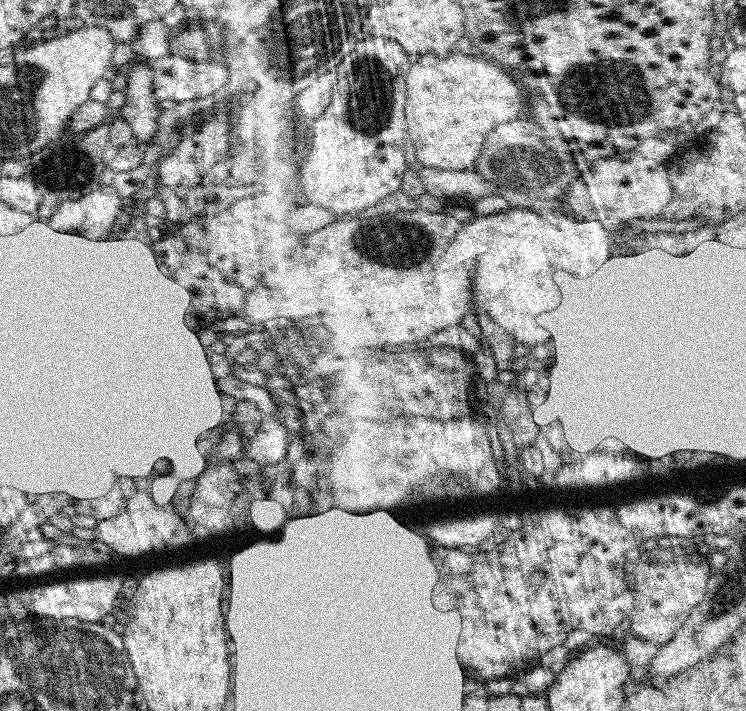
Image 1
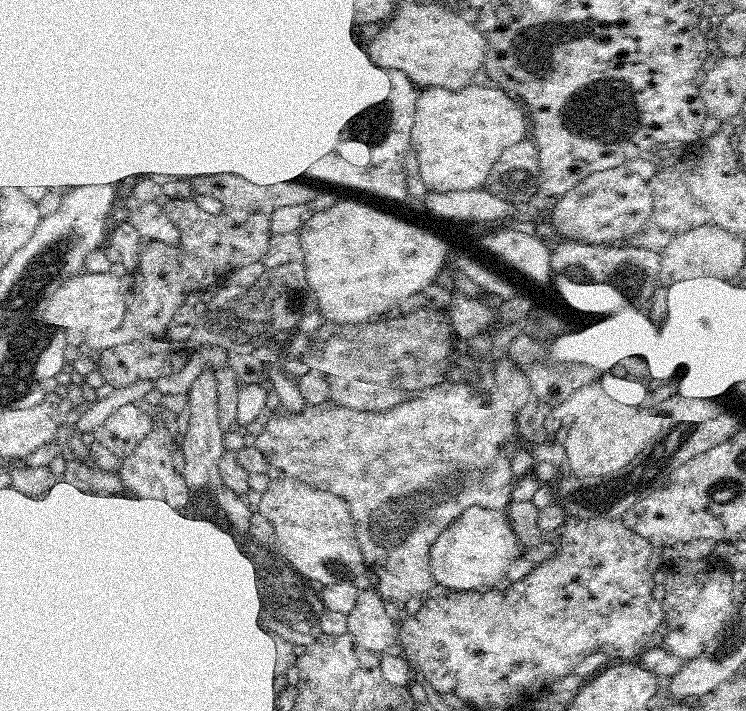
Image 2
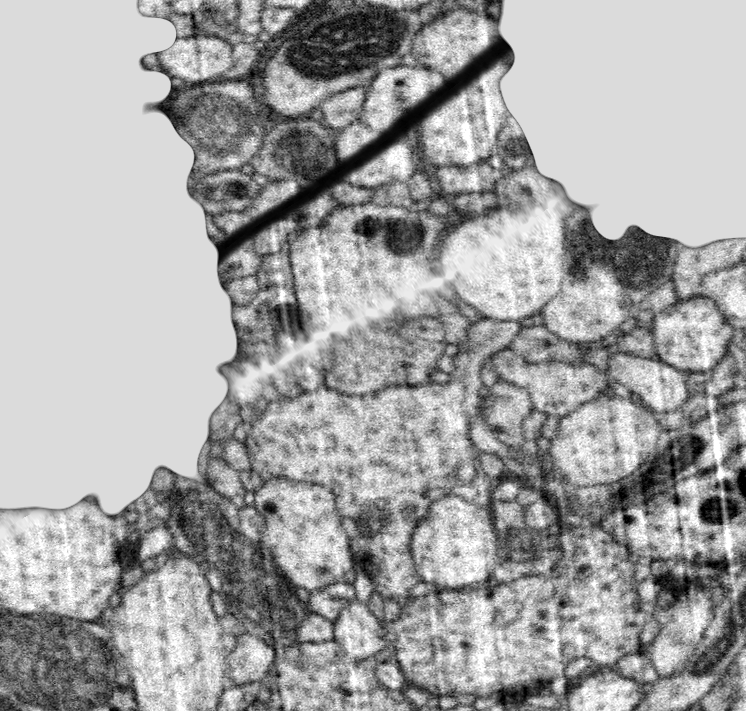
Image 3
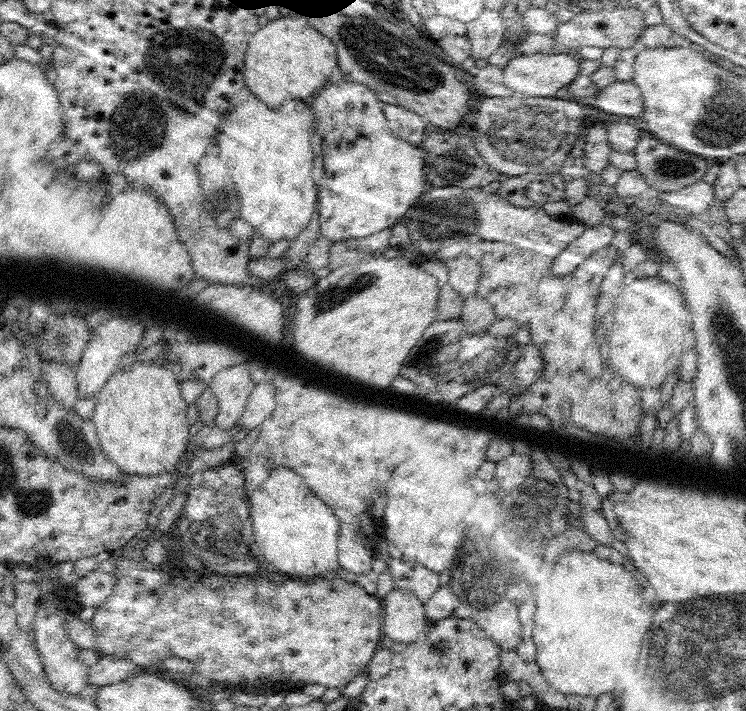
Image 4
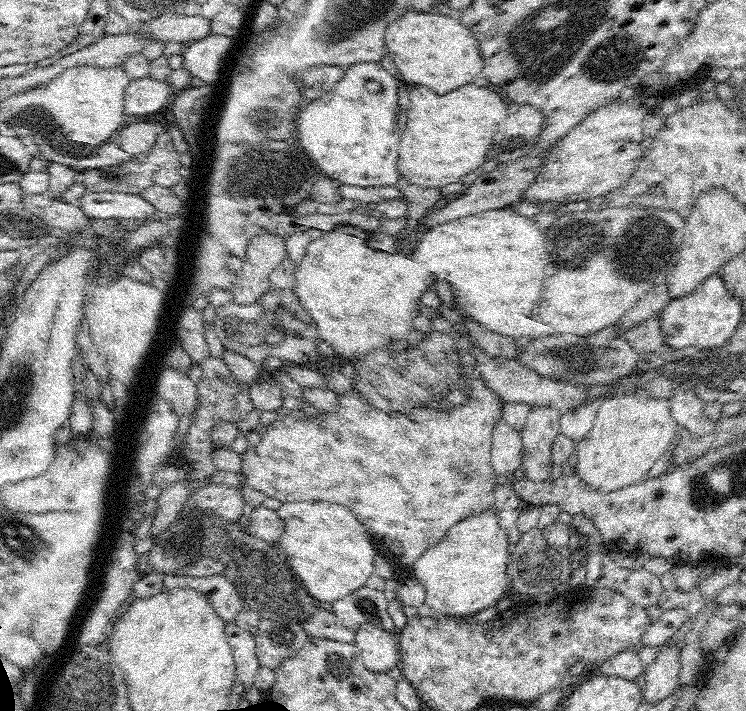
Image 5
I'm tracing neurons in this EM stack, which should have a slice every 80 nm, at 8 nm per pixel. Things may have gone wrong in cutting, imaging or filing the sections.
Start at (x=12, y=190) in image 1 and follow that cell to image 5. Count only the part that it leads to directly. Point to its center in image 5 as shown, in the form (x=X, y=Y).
(x=100, y=205)

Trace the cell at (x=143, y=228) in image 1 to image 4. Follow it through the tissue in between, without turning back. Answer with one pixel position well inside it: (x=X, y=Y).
(x=598, y=236)

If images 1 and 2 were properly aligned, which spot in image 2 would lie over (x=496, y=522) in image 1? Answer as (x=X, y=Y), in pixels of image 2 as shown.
(x=512, y=558)

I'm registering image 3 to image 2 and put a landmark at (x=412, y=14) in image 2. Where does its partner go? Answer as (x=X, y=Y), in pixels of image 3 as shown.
(x=447, y=10)

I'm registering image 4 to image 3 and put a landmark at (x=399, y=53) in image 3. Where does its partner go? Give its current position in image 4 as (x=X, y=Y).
(x=353, y=65)

